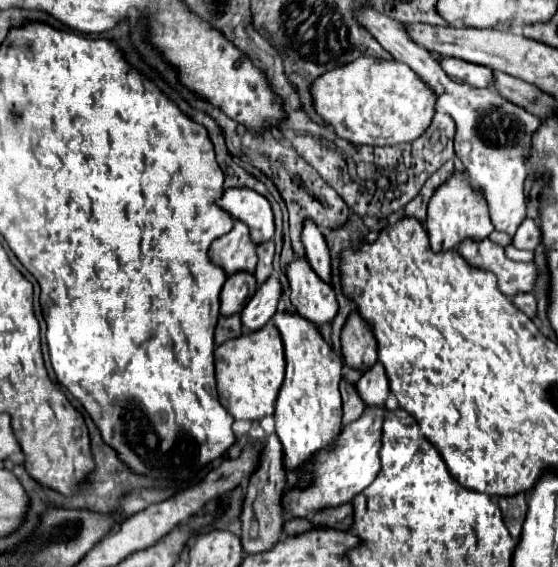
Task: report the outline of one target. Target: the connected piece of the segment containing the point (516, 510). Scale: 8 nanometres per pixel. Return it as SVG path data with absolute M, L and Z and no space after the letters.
M516 493L512 497L498 497L498 505L502 509L504 525L510 529L510 535L518 541L522 531L522 521L526 515L526 493Z

